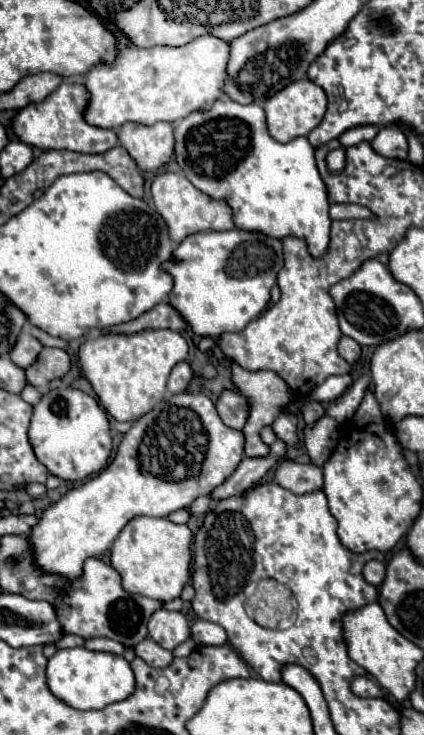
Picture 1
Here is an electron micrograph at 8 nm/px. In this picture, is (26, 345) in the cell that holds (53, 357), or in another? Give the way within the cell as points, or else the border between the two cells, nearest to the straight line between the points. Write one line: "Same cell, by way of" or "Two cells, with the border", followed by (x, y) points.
Two cells, with the border (25, 369), (27, 369), (37, 359), (37, 356), (41, 353), (41, 350), (44, 347)

